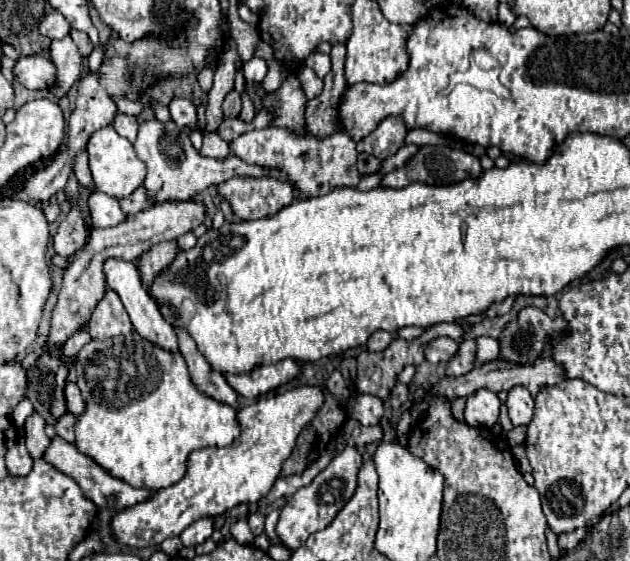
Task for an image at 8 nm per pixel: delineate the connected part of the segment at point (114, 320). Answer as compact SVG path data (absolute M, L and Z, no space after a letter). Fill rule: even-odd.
M107 292L103 296L89 322L85 324L85 330L93 340L107 340L113 336L129 334L133 330L131 320L123 310L123 302L119 302L119 296L115 292Z

